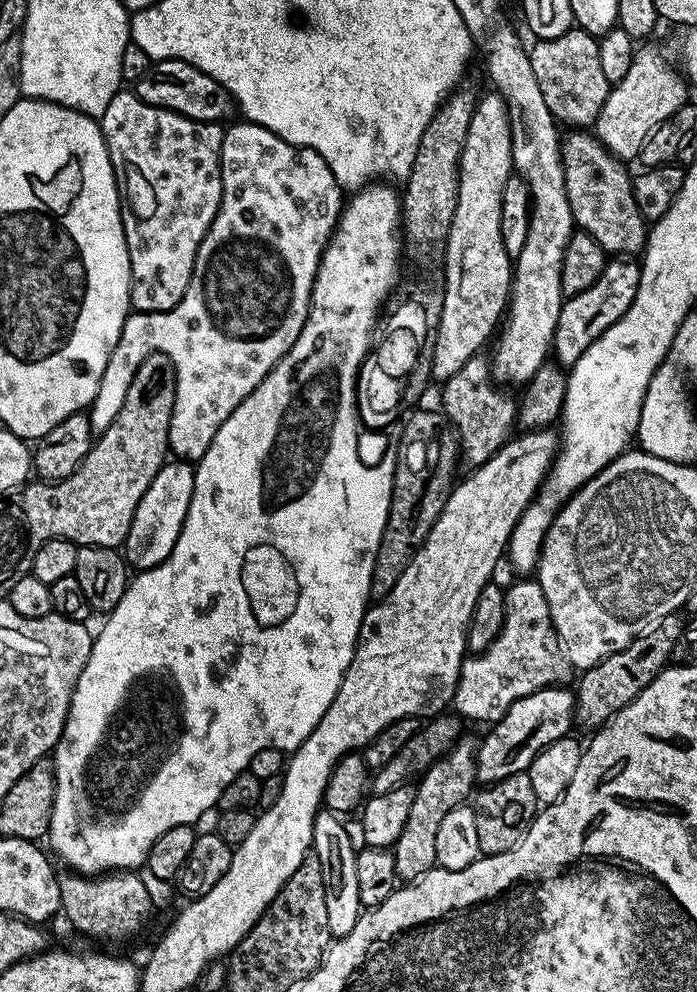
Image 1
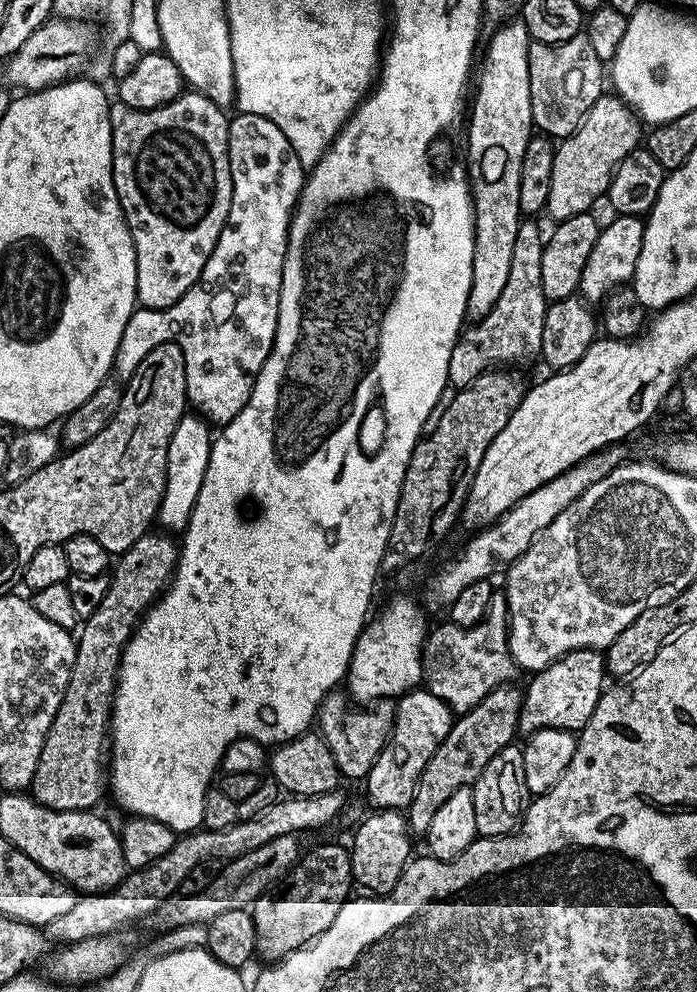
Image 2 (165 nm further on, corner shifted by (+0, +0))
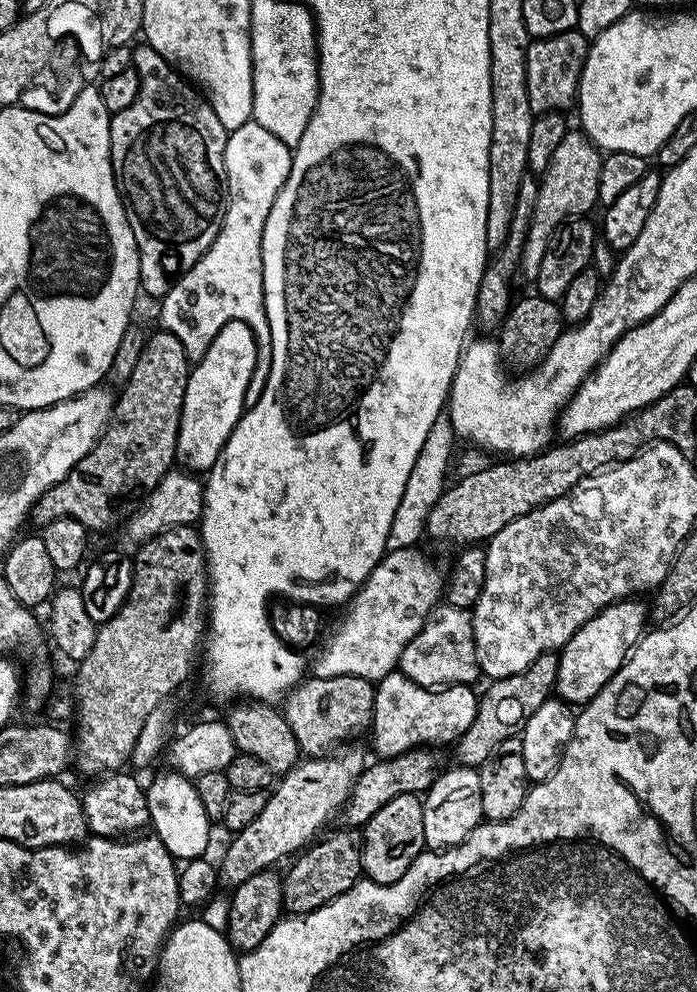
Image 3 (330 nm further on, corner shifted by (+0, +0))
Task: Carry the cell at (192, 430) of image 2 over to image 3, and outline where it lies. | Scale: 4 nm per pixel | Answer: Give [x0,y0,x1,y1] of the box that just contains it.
[176,320,256,474]

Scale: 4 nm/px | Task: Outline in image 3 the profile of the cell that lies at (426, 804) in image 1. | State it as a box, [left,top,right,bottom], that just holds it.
[455,652,559,769]

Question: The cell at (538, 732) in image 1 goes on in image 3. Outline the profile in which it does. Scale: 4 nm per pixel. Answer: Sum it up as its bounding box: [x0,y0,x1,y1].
[555,598,650,706]

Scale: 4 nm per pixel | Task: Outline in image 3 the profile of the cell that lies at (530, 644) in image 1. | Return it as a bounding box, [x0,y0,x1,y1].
[398,602,482,688]

